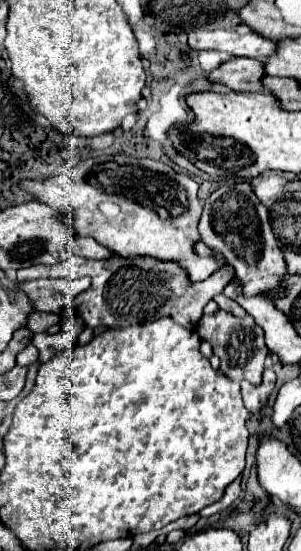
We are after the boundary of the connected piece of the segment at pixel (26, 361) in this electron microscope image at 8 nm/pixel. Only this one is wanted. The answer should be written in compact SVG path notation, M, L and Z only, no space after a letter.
M28 345L26 349L22 349L18 353L18 357L16 357L16 363L22 365L22 367L26 367L26 365L30 365L34 361L38 361L38 349L34 345Z

